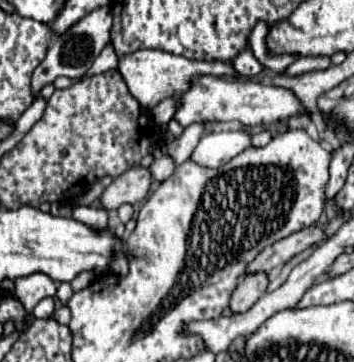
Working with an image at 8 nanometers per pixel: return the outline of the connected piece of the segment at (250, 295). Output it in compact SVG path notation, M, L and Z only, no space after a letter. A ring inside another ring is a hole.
M251 274L245 276L237 288L231 294L231 302L229 302L229 310L233 314L243 314L245 310L249 310L249 306L253 306L257 302L257 298L261 298L261 294L265 294L267 290L267 274Z

